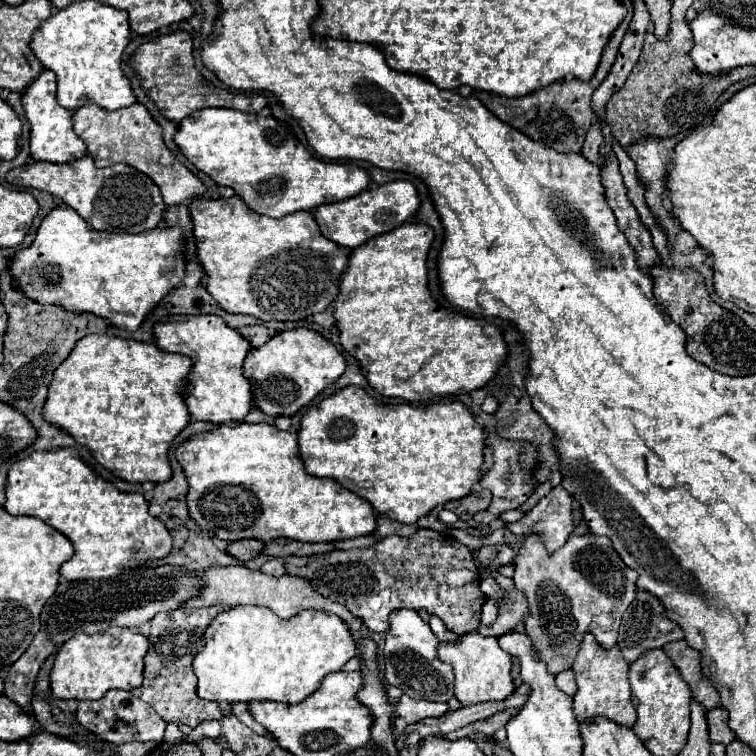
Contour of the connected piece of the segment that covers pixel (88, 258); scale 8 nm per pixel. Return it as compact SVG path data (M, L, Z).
M54 208L38 226L34 242L18 250L10 264L10 274L18 288L30 300L38 304L56 304L74 314L92 312L108 320L110 324L134 332L144 318L158 306L158 302L174 288L174 284L182 282L184 276L184 244L180 228L154 228L142 234L108 234L94 232L90 224L82 222L82 218L72 208Z

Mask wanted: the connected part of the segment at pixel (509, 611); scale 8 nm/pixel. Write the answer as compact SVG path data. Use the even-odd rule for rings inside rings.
M514 588L512 592L504 592L504 600L500 602L498 618L490 626L480 624L478 634L498 638L498 636L510 632L518 622L522 622L524 616L526 616L526 598L522 596L522 592L518 592Z

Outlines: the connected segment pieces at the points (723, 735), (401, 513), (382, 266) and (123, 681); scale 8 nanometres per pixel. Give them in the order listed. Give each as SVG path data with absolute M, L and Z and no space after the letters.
M712 708L706 712L706 720L708 720L708 732L710 732L712 742L730 744L736 738L728 726L728 712L726 710Z
M346 386L338 394L312 404L302 416L298 430L298 456L310 476L338 480L344 488L368 500L376 512L402 524L416 524L434 506L470 494L472 484L480 478L482 450L484 430L460 402L434 408L384 406L358 386Z
M404 222L350 250L348 266L340 278L340 294L334 300L332 312L340 332L340 344L360 362L368 384L382 396L402 398L409 403L425 400L430 395L457 396L478 390L492 380L502 364L502 356L506 356L500 328L486 320L446 310L432 298L426 280L426 256L432 240L434 232L428 224Z
M108 628L100 634L74 634L58 650L50 670L50 690L62 700L100 700L108 690L134 690L142 686L144 654L148 650L146 636L126 630Z

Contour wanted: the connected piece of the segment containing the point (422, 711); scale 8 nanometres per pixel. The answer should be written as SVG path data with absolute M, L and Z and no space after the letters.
M406 694L400 696L394 714L394 728L398 734L406 730L406 726L416 724L424 718L440 718L448 712L448 704L434 704L426 700L412 700Z

